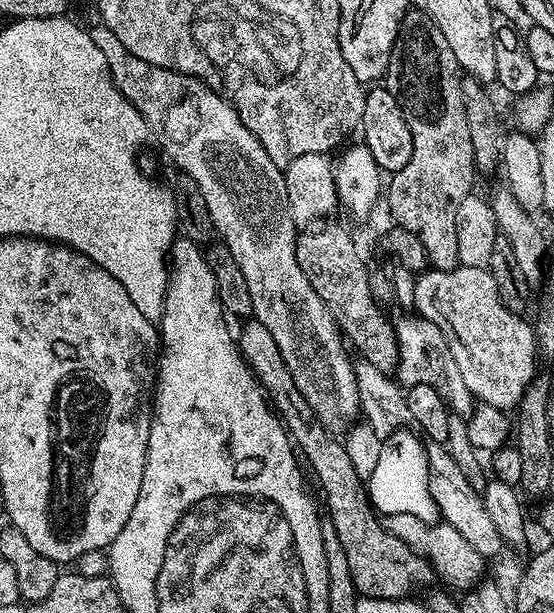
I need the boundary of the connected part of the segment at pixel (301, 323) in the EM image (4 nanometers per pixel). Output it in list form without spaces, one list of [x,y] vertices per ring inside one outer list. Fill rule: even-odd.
[[[97,24],[88,33],[101,55],[107,56],[107,68],[111,72],[112,81],[117,85],[117,91],[125,99],[131,100],[134,111],[141,114],[148,124],[152,141],[157,141],[165,149],[166,156],[178,166],[176,169],[180,173],[191,176],[191,180],[199,184],[199,192],[203,192],[203,200],[207,200],[207,212],[211,212],[216,237],[231,250],[231,255],[239,264],[247,282],[253,305],[252,317],[264,324],[267,332],[271,332],[299,392],[303,392],[307,404],[311,404],[315,416],[328,430],[348,431],[361,414],[355,362],[354,359],[349,359],[350,351],[332,312],[315,292],[315,288],[311,288],[311,280],[297,259],[299,227],[293,221],[289,204],[285,200],[282,167],[276,166],[271,156],[267,156],[267,148],[263,148],[263,144],[259,144],[257,137],[245,127],[228,97],[220,93],[217,95],[208,81],[194,78],[191,74],[164,70],[155,64],[147,64],[147,60],[139,60],[139,56],[131,56],[115,32],[108,30],[104,24]]]

